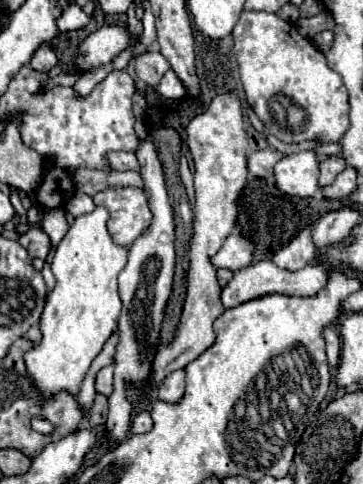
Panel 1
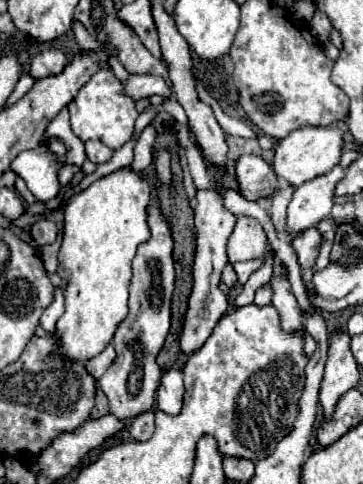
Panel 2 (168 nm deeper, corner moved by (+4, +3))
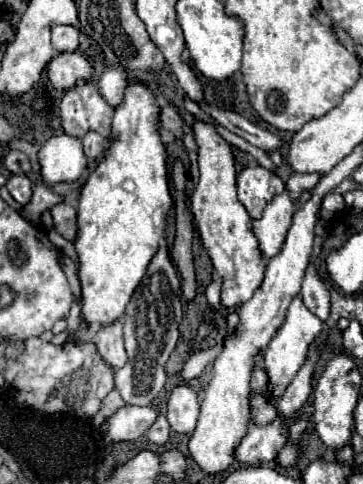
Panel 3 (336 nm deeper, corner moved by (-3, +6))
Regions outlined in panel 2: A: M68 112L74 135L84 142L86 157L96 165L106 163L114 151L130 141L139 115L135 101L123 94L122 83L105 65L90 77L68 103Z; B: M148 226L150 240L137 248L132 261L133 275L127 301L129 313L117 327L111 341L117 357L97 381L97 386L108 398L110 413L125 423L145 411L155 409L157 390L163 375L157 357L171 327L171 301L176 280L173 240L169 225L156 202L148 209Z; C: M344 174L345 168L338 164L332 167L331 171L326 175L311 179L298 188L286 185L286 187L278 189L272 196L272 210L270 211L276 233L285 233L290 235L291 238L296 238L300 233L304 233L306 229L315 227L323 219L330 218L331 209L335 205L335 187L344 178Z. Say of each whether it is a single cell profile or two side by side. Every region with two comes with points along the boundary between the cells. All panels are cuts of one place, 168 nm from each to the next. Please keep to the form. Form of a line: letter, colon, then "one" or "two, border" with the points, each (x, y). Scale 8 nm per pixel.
A: two, border (84, 142), (88, 139), (98, 139), (114, 150)
B: one
C: two, border (295, 188), (287, 203), (284, 232)

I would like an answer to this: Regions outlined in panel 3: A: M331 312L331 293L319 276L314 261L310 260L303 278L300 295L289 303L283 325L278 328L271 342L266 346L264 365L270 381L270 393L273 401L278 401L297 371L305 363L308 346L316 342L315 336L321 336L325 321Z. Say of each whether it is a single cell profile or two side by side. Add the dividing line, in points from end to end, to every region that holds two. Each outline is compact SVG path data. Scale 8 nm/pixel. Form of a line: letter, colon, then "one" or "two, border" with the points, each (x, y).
A: two, border (300, 295), (304, 304), (324, 323)

